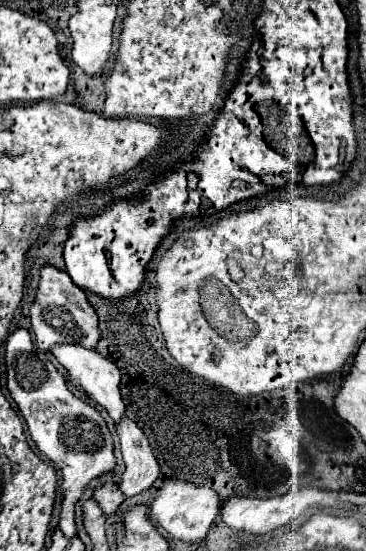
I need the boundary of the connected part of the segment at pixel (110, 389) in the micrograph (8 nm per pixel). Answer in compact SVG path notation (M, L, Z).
M58 344L56 348L52 348L52 354L68 370L70 382L78 390L84 390L92 402L100 404L116 424L124 418L126 406L124 406L122 394L120 394L120 370L114 362L102 358L96 350L86 350L82 346L74 346L74 344Z

